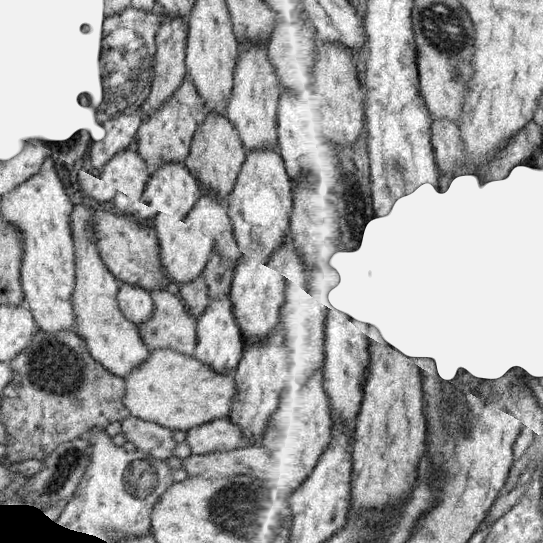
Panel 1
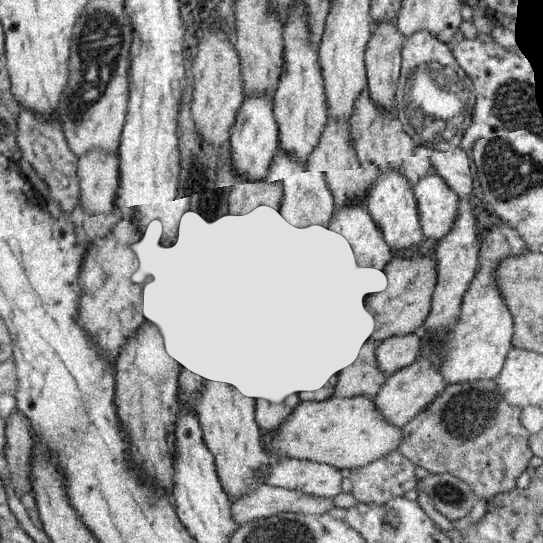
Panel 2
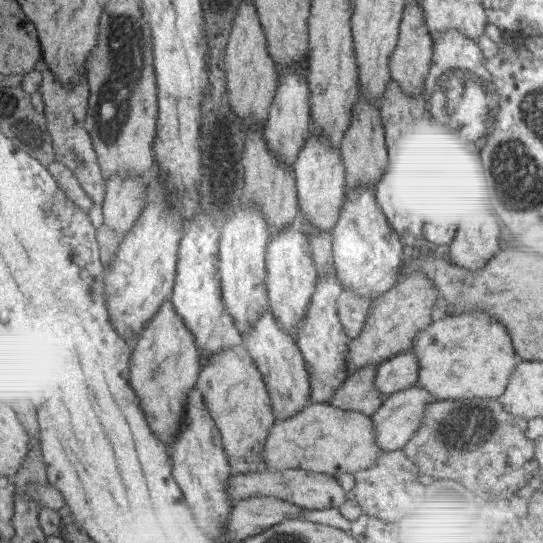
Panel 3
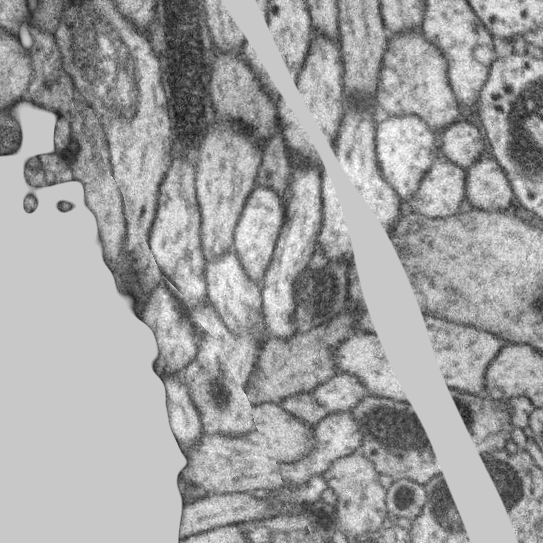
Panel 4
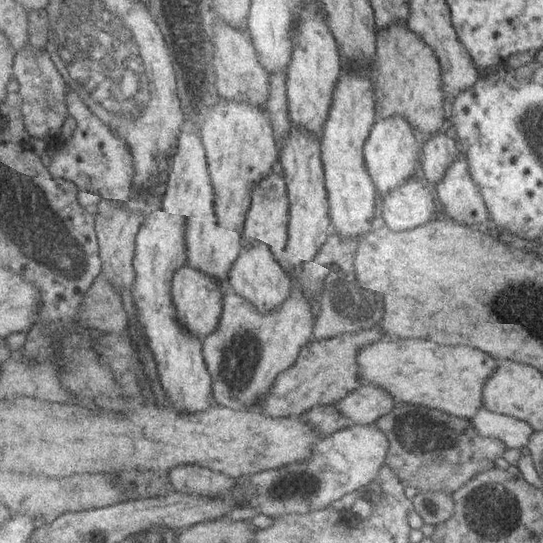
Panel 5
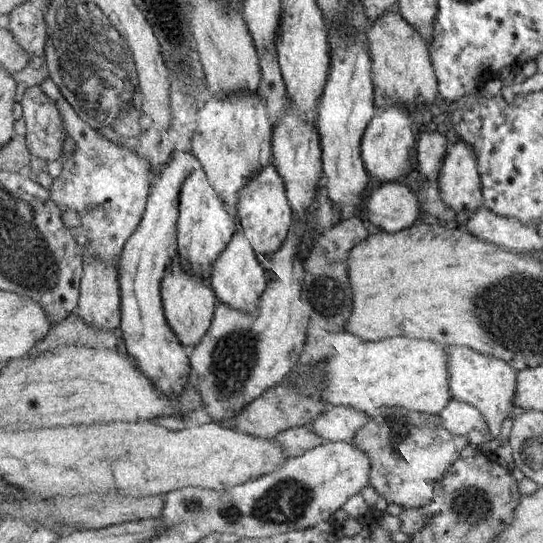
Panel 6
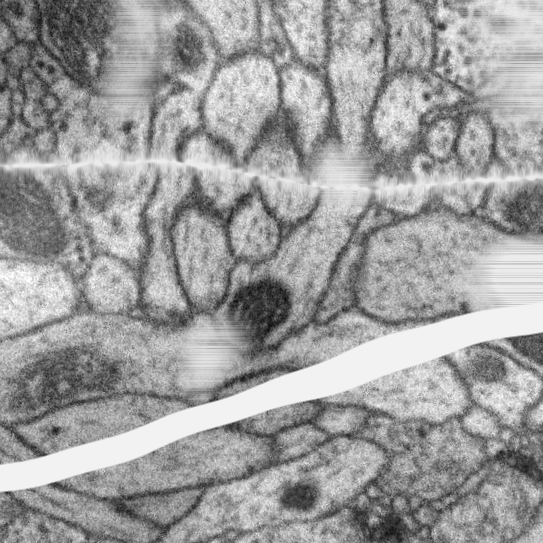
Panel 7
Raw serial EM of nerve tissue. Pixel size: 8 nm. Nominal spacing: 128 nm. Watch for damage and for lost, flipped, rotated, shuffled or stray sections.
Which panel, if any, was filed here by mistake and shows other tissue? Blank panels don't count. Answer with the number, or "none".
none

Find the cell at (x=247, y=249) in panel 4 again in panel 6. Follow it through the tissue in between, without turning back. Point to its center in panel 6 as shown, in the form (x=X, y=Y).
(x=265, y=213)

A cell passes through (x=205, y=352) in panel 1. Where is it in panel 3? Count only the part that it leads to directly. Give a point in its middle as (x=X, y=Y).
(x=324, y=341)

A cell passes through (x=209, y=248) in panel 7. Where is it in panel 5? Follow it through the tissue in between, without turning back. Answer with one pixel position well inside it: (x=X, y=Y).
(x=199, y=298)

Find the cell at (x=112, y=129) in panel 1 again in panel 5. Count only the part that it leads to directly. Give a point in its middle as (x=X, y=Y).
(x=441, y=152)

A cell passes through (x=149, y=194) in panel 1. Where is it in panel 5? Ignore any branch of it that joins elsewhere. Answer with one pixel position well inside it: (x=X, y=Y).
(x=393, y=155)

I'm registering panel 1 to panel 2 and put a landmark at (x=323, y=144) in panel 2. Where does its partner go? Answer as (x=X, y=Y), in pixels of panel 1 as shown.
(x=229, y=114)

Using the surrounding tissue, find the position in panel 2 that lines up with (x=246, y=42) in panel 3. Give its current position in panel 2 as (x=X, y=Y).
(x=215, y=37)

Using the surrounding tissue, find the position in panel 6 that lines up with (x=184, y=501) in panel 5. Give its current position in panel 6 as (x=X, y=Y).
(x=177, y=520)

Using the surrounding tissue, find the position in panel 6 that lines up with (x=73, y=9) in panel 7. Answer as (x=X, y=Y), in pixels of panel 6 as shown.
(x=78, y=38)

